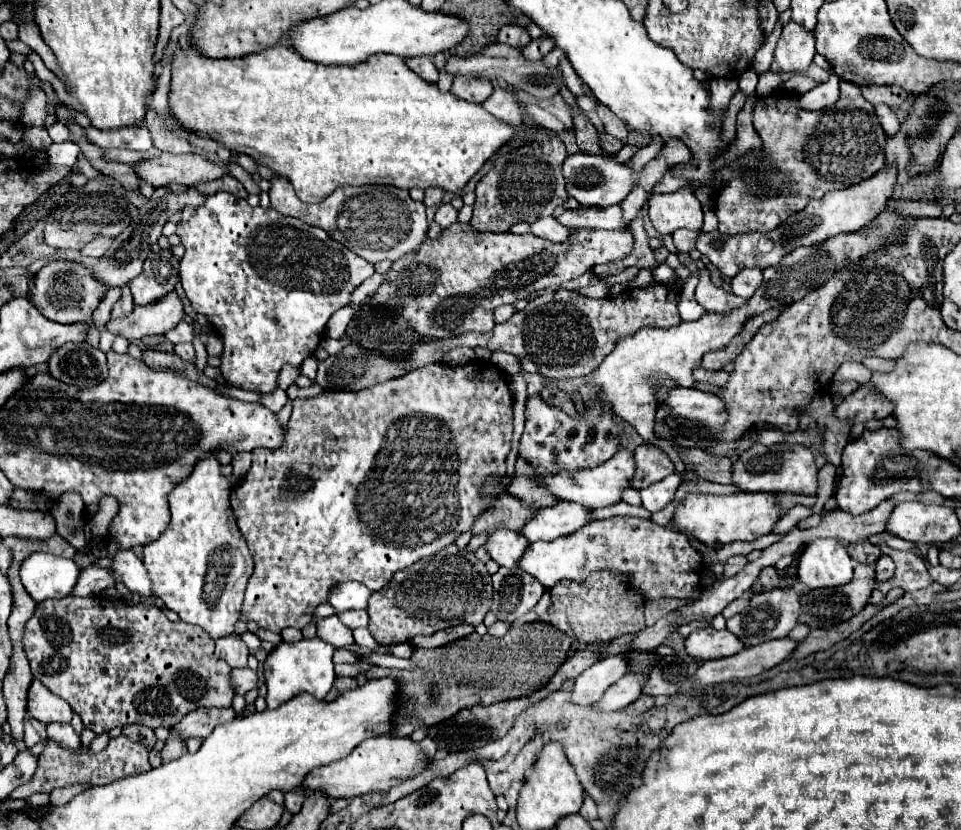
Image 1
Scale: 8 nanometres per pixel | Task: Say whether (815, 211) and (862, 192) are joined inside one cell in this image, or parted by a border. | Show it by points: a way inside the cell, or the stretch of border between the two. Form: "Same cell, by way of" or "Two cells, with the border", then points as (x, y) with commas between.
Same cell, by way of (838, 200)

